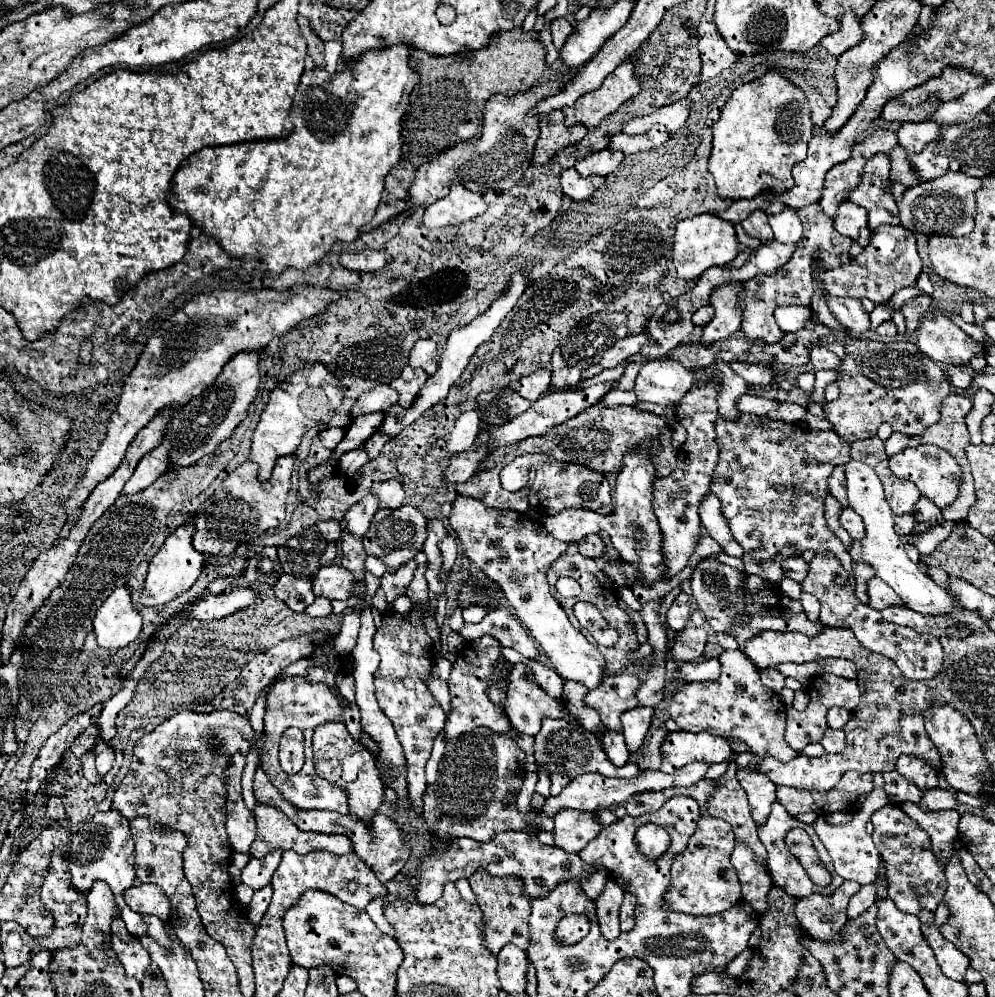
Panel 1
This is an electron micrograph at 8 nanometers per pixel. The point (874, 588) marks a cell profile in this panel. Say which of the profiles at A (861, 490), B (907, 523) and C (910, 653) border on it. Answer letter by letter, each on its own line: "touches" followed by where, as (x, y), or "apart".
A: touches (891, 589)
B: apart
C: touches (873, 608)

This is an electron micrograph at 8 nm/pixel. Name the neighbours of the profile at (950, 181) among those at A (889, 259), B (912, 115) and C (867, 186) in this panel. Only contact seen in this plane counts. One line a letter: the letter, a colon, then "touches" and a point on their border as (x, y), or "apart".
A: touches (907, 229)
B: apart
C: touches (898, 213)

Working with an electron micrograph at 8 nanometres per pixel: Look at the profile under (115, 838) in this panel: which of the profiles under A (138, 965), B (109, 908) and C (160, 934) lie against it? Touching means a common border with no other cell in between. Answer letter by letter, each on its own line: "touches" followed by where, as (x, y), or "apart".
A: touches (126, 929)
B: touches (111, 891)
C: touches (144, 924)

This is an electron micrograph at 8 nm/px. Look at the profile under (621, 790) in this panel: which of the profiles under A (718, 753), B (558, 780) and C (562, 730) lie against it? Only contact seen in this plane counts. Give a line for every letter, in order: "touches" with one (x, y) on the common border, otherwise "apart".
A: touches (685, 765)
B: touches (561, 790)
C: touches (607, 776)

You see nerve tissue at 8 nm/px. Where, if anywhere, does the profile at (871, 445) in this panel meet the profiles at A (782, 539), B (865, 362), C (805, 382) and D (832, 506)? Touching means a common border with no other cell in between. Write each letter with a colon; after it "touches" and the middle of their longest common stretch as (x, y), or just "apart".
A: touches (849, 451)
B: touches (864, 438)
C: apart
D: apart

